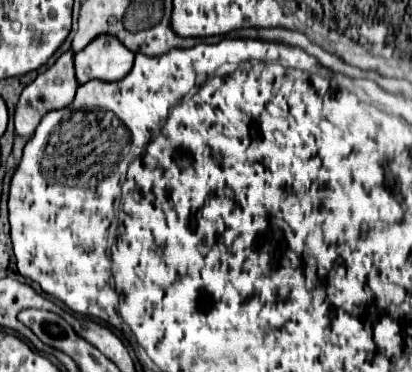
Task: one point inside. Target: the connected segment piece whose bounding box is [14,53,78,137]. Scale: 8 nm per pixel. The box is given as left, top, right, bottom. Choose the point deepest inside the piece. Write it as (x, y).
(54, 88)

